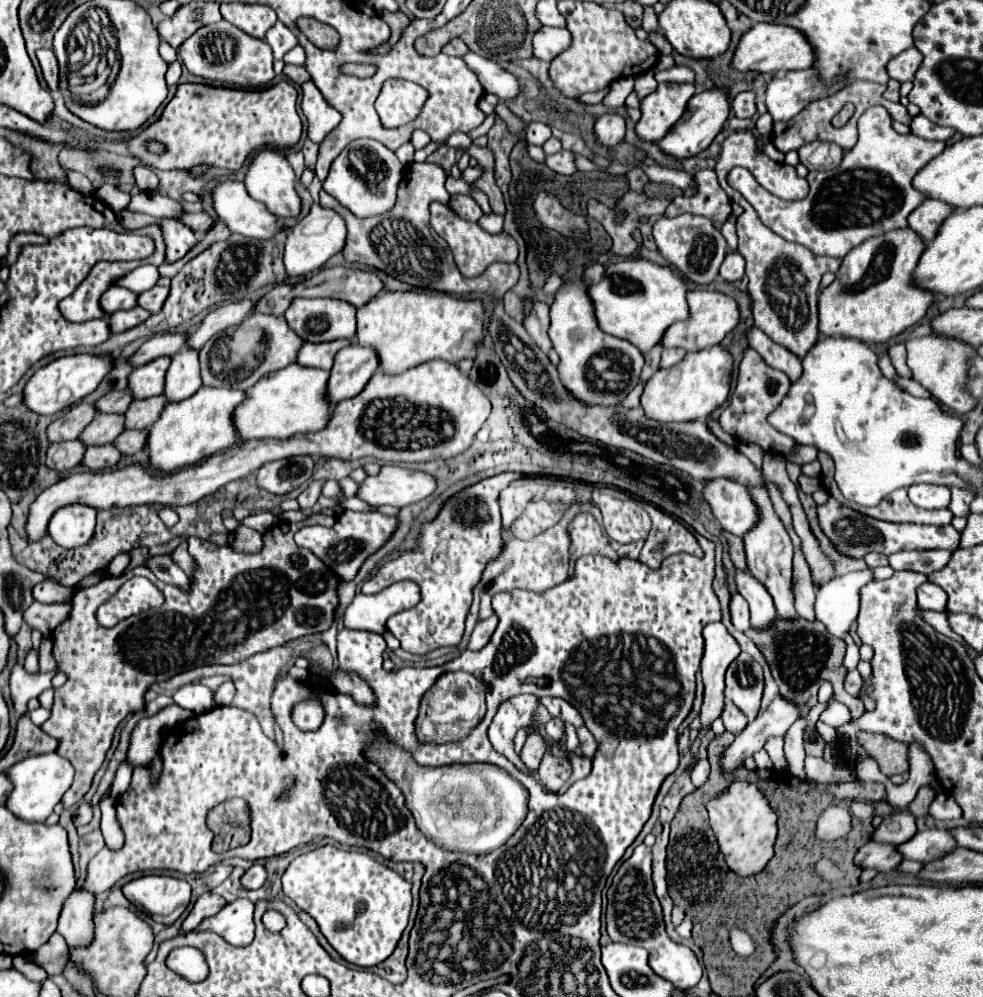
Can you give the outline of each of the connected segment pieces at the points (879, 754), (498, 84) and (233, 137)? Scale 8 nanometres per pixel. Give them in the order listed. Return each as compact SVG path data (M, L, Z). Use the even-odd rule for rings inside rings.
M860 734L860 744L878 762L886 776L908 772L908 746L880 734Z
M474 52L464 54L462 60L468 64L468 68L472 72L476 72L476 76L482 82L482 86L486 88L486 92L496 94L500 100L514 98L518 94L518 80L510 72L502 70L496 62L476 56Z
M278 82L268 88L244 90L208 84L180 84L174 98L166 104L162 116L126 142L132 156L158 170L190 170L198 164L240 170L244 160L258 148L288 150L302 136L302 120L296 112L298 90L290 82ZM146 140L168 144L170 156L154 156L144 150Z

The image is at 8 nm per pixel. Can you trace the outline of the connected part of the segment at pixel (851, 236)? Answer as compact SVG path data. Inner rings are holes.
M882 106L868 108L860 116L858 126L858 144L844 154L838 168L808 174L810 192L804 200L778 200L766 192L746 168L734 168L728 174L728 184L752 204L760 220L778 236L804 244L816 256L844 258L864 240L908 226L908 214L924 202L924 196L912 188L912 176L946 148L944 142L898 134L892 128L890 114Z

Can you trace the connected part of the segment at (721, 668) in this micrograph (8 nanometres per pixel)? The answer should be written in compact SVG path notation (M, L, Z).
M712 622L704 628L704 658L700 664L704 680L704 704L700 712L702 728L710 724L724 710L724 672L740 654L738 642L728 634L722 622Z

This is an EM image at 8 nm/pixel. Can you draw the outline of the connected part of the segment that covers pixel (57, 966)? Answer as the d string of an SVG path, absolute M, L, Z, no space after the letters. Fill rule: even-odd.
M54 932L50 936L50 940L46 944L42 944L38 948L38 952L32 954L32 956L34 956L34 962L42 970L46 970L48 976L62 974L64 966L70 962L70 958L68 958L68 946L66 946L64 938L58 932Z

